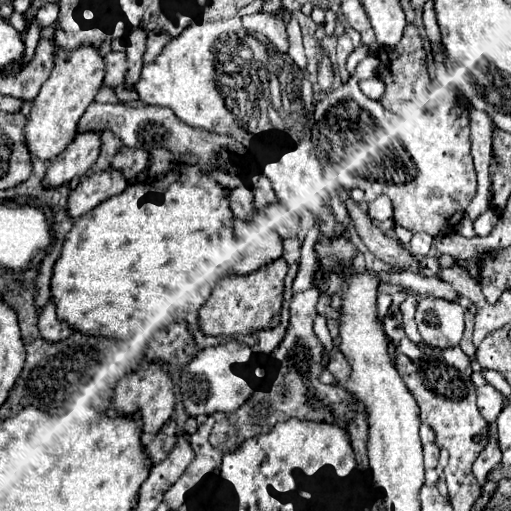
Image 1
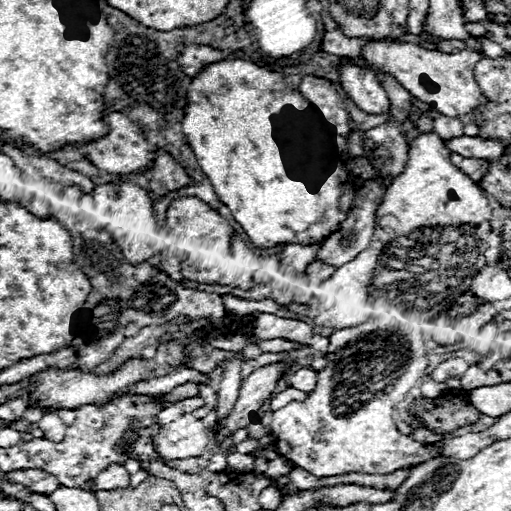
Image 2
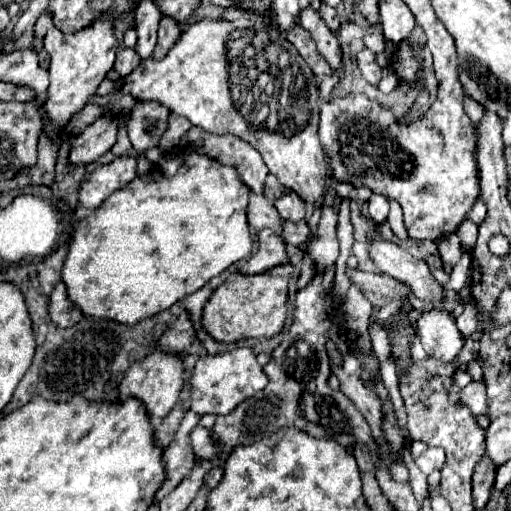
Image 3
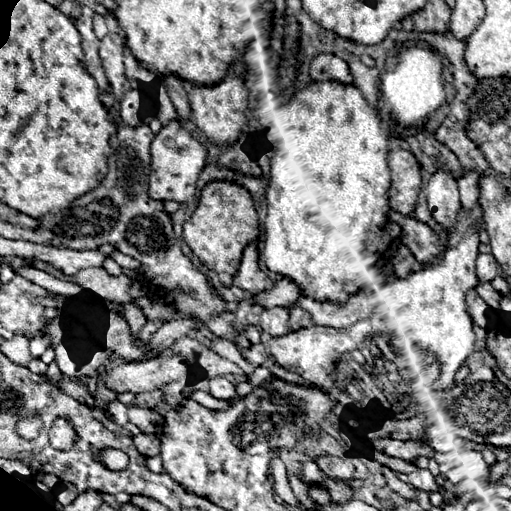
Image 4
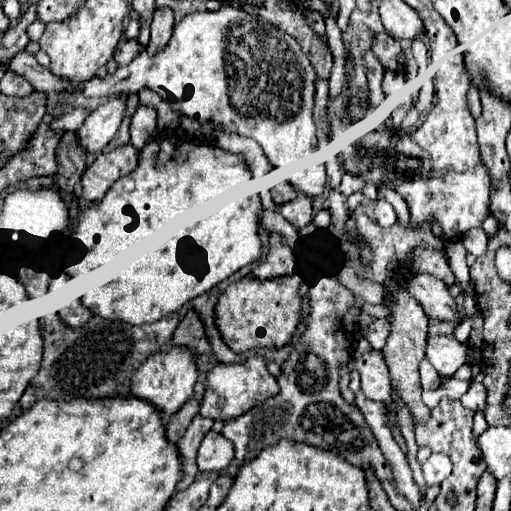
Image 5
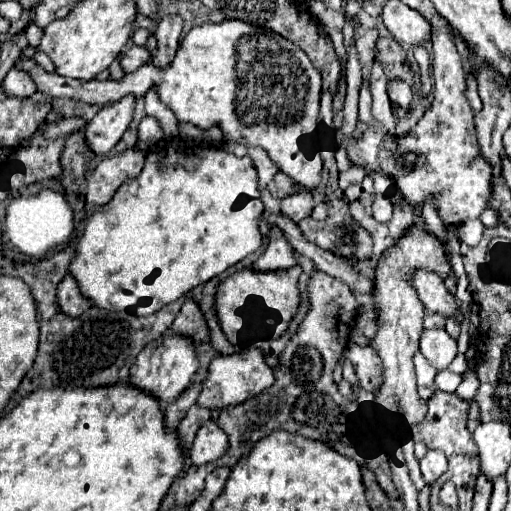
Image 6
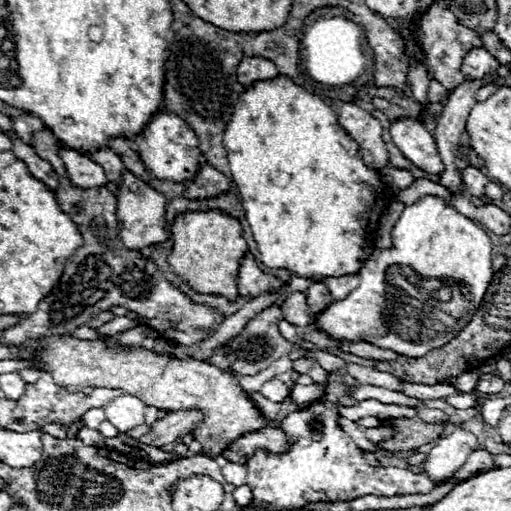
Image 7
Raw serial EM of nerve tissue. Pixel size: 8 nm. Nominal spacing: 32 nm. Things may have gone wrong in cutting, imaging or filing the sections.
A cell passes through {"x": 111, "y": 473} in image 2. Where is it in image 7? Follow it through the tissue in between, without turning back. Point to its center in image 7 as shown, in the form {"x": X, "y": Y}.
{"x": 85, "y": 436}

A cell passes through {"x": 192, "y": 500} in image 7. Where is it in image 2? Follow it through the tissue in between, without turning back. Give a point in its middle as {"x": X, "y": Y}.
{"x": 269, "y": 499}

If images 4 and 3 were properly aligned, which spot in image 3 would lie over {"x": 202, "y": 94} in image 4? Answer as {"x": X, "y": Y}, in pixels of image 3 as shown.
{"x": 157, "y": 401}

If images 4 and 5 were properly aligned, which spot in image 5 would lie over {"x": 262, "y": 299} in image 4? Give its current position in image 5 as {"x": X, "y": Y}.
{"x": 286, "y": 234}

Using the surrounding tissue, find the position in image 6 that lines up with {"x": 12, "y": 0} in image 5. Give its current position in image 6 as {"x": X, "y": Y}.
{"x": 13, "y": 1}

